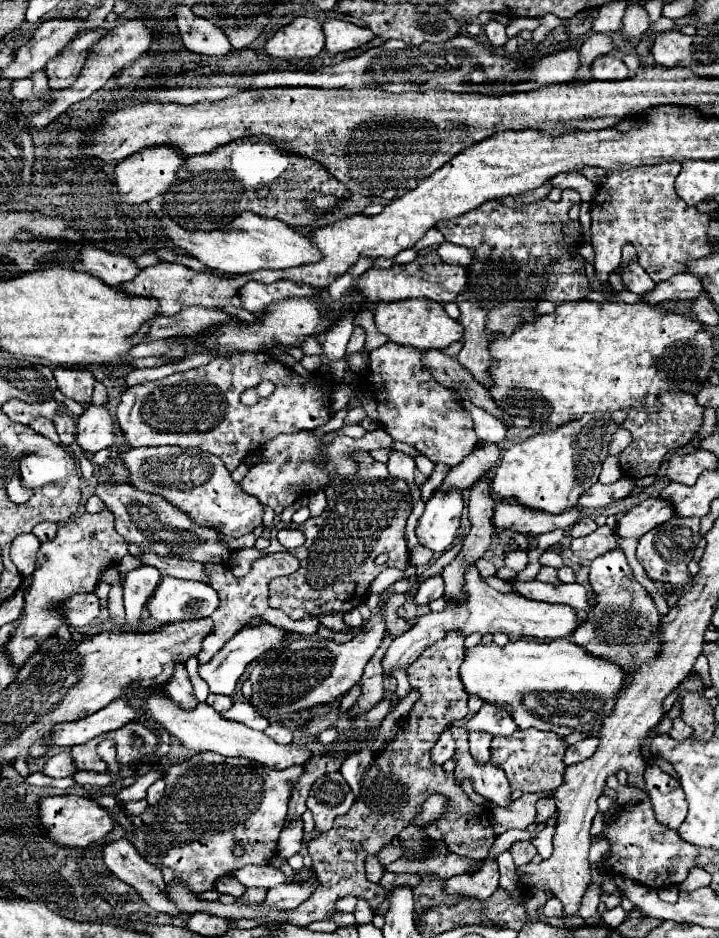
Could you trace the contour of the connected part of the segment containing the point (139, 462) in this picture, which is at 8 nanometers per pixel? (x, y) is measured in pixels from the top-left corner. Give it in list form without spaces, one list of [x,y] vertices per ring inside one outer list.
[[[140,447],[122,451],[118,453],[118,457],[128,469],[126,483],[172,503],[176,509],[186,513],[190,521],[196,525],[212,527],[220,533],[240,537],[252,533],[254,527],[262,523],[260,501],[240,491],[240,485],[230,477],[230,471],[216,455],[208,455],[200,449],[182,449],[182,447]]]

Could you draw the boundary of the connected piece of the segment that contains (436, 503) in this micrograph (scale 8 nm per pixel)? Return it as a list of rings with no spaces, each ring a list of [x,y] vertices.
[[[452,487],[448,491],[434,491],[416,523],[418,543],[434,553],[446,551],[457,535],[463,508],[464,495],[460,489]]]

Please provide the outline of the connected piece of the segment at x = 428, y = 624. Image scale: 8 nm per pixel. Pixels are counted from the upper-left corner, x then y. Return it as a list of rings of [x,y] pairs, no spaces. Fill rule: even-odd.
[[[476,567],[468,569],[468,573],[466,573],[468,599],[464,603],[448,603],[446,611],[442,611],[442,613],[422,615],[414,627],[410,627],[404,635],[400,635],[392,641],[392,645],[388,647],[388,651],[382,659],[382,667],[384,667],[386,677],[392,677],[394,669],[408,669],[422,655],[422,651],[426,647],[444,639],[444,635],[452,629],[464,631],[464,635],[470,635],[470,633],[486,635],[486,633],[498,633],[500,631],[500,633],[506,633],[510,639],[536,637],[542,641],[568,637],[576,629],[578,617],[570,605],[550,605],[550,603],[530,601],[530,599],[524,599],[522,595],[518,595],[514,591],[512,593],[500,593],[500,591],[488,587],[478,575],[480,573],[476,571]]]

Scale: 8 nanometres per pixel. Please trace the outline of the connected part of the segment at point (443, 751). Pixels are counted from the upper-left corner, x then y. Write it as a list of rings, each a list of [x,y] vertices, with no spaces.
[[[446,729],[442,735],[440,735],[440,739],[438,739],[438,743],[434,745],[434,749],[432,749],[432,761],[434,763],[438,763],[438,765],[442,765],[446,759],[450,759],[454,755],[454,737],[452,737],[452,733],[450,733],[450,729]]]

